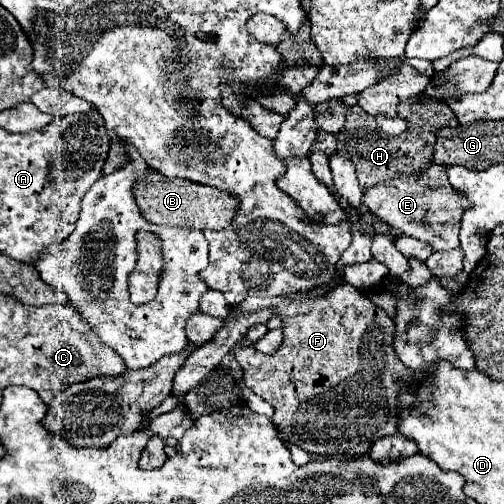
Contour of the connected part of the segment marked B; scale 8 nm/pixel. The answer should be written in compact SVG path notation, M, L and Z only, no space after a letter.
M150 171L140 181L136 181L134 197L136 197L136 203L140 205L140 211L144 213L144 219L152 221L156 225L196 227L200 231L222 229L232 221L232 217L236 213L236 201L228 193L220 193L214 187L198 185L188 179L162 177L156 171Z

